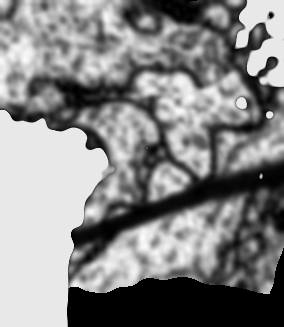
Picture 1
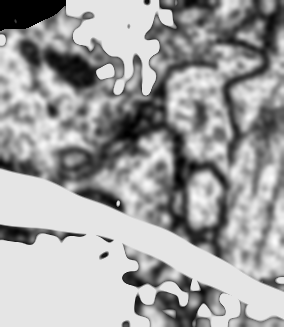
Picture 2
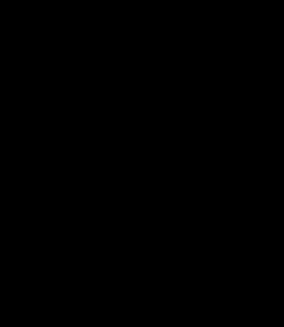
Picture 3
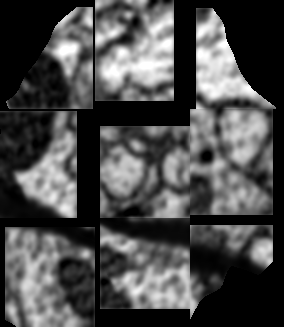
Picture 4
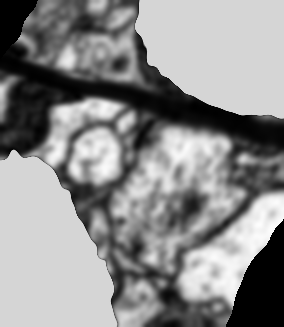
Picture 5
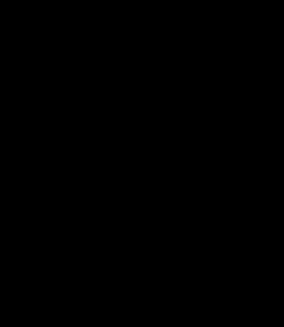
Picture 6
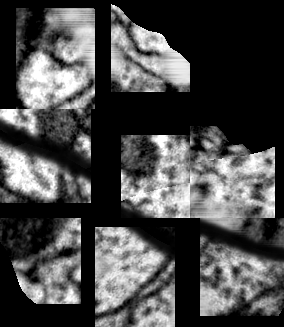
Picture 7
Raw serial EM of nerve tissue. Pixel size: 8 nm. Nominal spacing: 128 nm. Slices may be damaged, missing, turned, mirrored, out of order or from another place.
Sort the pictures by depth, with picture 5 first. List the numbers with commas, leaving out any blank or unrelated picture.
5, 4, 7, 2, 1

